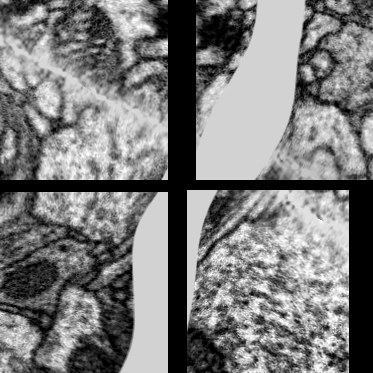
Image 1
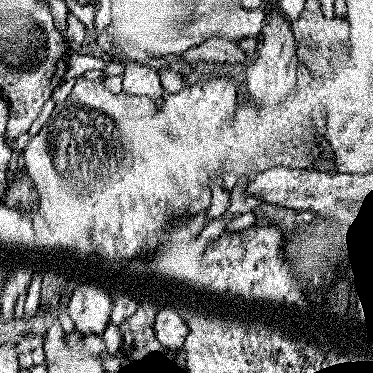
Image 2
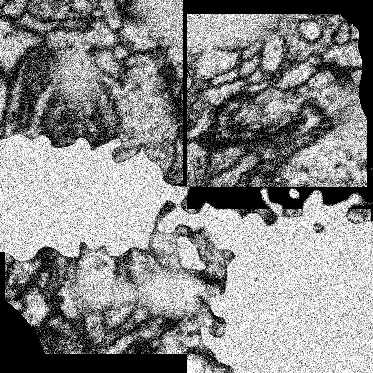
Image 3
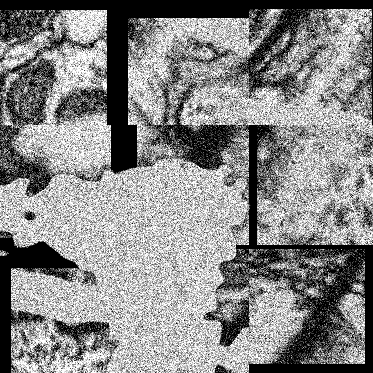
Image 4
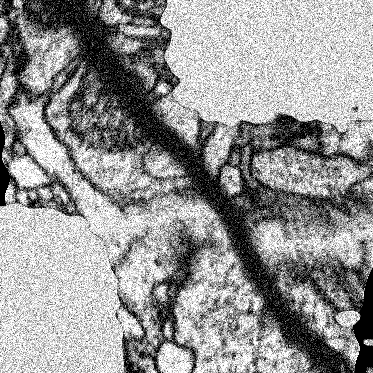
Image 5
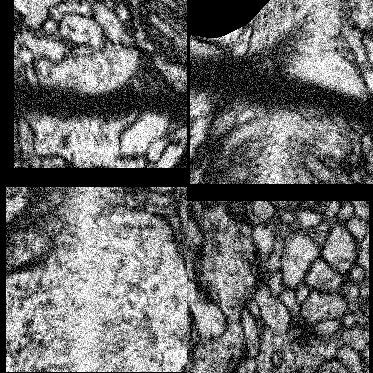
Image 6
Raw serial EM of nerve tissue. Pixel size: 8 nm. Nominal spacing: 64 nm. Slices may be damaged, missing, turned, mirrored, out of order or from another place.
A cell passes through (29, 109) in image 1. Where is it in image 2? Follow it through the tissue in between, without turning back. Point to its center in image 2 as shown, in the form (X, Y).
(170, 83)

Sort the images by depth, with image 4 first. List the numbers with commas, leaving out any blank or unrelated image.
4, 3, 6, 5, 2, 1

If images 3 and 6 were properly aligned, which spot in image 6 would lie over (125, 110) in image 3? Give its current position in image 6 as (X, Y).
(106, 123)

